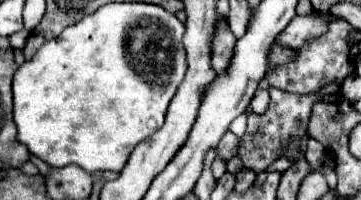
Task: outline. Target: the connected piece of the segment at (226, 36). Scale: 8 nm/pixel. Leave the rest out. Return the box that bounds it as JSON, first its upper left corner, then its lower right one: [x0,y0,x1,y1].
[212,20,236,76]

